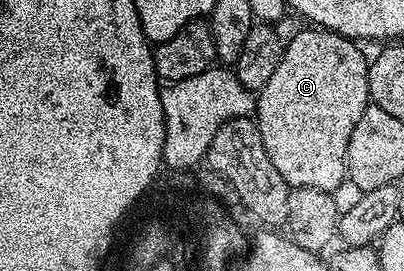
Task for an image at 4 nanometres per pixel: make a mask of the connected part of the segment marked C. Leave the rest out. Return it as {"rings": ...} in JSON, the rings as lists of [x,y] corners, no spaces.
{"rings":[[[322,28],[307,29],[311,30],[299,30],[291,39],[286,39],[277,72],[269,76],[269,84],[257,91],[253,121],[261,132],[261,144],[265,144],[269,160],[273,160],[273,168],[281,172],[288,187],[321,188],[333,192],[348,181],[349,136],[353,136],[353,128],[357,128],[357,120],[361,120],[361,112],[365,112],[369,104],[369,58],[355,47],[358,45],[350,38]]]}

